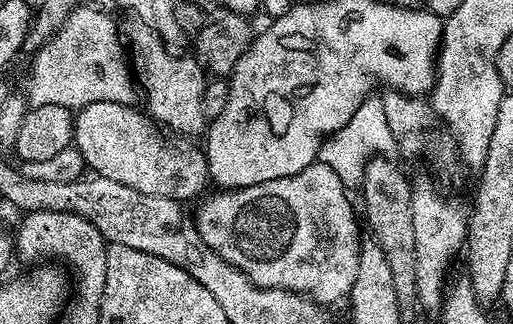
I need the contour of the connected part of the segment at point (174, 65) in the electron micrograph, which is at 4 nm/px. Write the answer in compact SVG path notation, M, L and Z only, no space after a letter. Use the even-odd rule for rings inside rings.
M134 22L124 32L124 40L128 45L128 64L132 69L133 79L137 87L146 95L145 111L159 125L167 124L174 132L183 132L186 136L205 133L208 119L204 114L202 99L208 83L207 73L197 59L177 60L169 56L167 45L150 28ZM206 75L206 76L205 76ZM162 123L162 124L161 124Z

